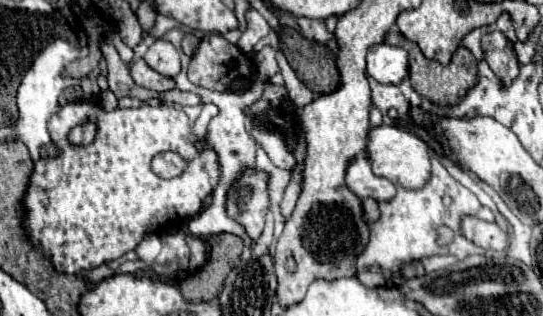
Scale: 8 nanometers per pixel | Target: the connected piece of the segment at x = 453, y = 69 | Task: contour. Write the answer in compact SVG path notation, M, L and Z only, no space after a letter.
M392 29L388 35L386 35L386 43L390 45L396 45L396 47L402 47L408 51L408 61L410 61L410 81L412 81L412 87L418 95L426 97L428 101L436 103L436 105L444 105L444 107L452 107L452 105L458 105L466 93L478 83L478 61L474 59L474 55L466 49L466 47L460 47L454 55L452 55L452 61L450 65L440 65L432 59L426 59L420 51L420 47L412 41L408 41L406 37L402 37L400 31Z

